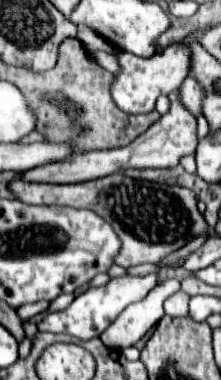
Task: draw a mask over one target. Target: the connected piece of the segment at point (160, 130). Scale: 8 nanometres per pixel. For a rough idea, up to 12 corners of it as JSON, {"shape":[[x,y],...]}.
{"shape":[[178,90],[170,110],[124,148],[20,176],[80,184],[128,168],[174,168],[198,148],[196,116]]}

